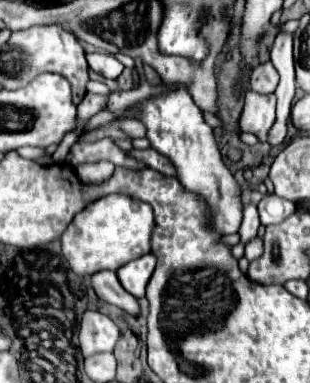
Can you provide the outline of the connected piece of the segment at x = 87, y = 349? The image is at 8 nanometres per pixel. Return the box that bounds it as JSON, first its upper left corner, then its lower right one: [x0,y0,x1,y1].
[78,311,120,357]

